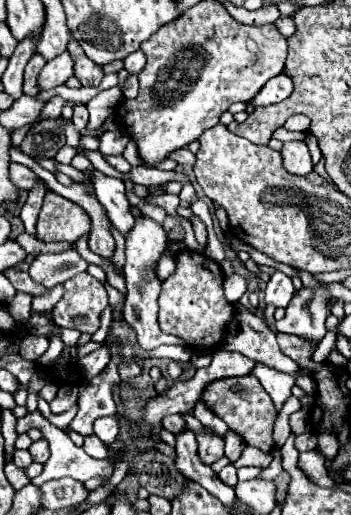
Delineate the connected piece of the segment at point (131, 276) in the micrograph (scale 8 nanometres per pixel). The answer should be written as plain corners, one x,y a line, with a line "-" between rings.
142,217
136,219
136,225
132,227
132,231
126,237
126,267
124,267
124,277
126,277
126,287
128,287
128,297
126,297
126,305
124,305
124,319
136,329
138,333
138,343
144,349
156,349
164,343
168,345
182,345
186,349
190,347
174,335
166,335
160,331
158,321
156,321
156,309
158,309
158,295
160,295
160,279
156,277
156,265
160,255
166,251
168,247
168,237
164,233
164,229
152,221
150,217

